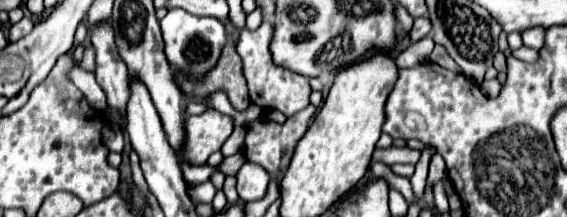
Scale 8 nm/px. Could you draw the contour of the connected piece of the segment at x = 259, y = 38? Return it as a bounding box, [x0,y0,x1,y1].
[236,21,310,117]

